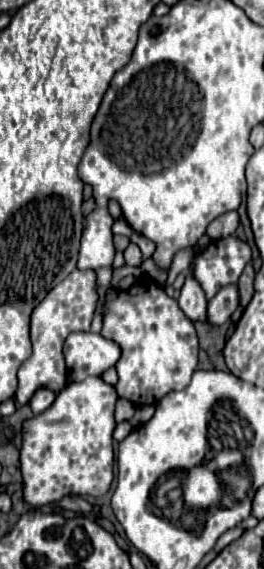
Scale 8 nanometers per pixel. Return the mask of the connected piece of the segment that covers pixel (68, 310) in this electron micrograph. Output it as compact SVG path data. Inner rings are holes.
M73 270L61 284L47 292L47 296L35 306L31 314L31 344L33 354L21 364L17 380L17 402L27 404L29 396L41 386L53 388L53 392L61 390L61 384L67 380L67 366L63 358L63 344L71 332L87 332L93 320L97 304L95 294L95 272L89 270Z

